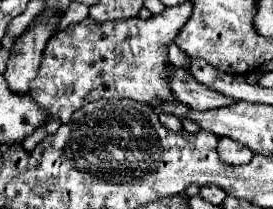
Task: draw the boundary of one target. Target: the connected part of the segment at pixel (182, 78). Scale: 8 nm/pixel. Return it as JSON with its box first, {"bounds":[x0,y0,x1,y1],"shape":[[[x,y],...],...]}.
{"bounds":[167,64,235,110],"shape":[[[173,64],[171,70],[167,70],[167,76],[169,76],[169,86],[173,96],[195,110],[211,110],[235,102],[227,96],[219,96],[217,92],[211,92],[209,88],[203,88],[203,84],[199,84],[187,70],[177,68]]]}

